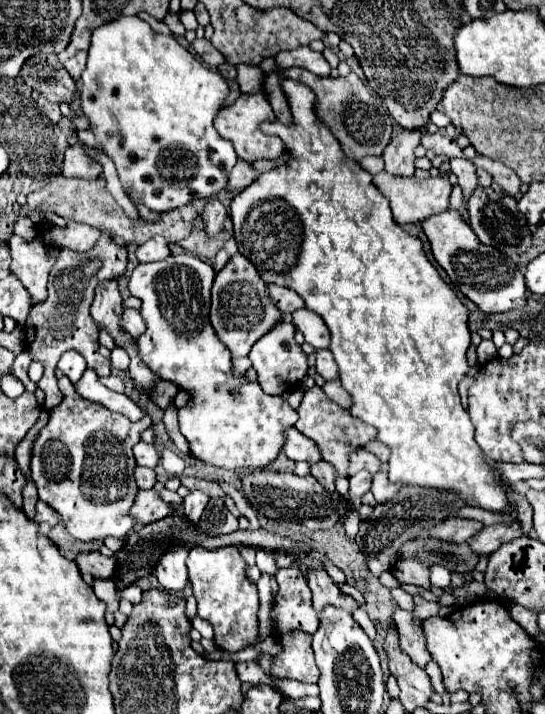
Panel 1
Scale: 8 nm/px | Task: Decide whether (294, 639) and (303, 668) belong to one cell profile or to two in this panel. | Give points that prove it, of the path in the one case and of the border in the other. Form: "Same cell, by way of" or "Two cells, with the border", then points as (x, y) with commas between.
Same cell, by way of (301, 654)

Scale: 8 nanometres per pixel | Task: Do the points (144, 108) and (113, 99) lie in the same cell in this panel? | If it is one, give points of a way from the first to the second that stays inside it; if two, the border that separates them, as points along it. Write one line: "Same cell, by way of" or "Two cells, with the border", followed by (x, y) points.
Same cell, by way of (124, 112)

